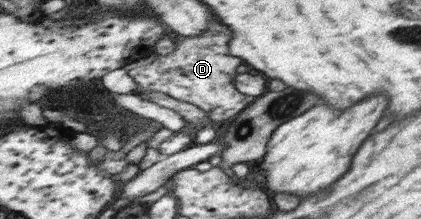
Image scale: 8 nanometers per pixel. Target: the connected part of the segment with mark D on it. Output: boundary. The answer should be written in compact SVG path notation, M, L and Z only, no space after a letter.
M214 21L204 37L176 37L174 53L166 55L162 59L154 59L154 63L134 63L134 69L130 75L138 81L138 91L144 100L151 99L153 93L166 93L201 107L207 111L211 119L216 121L228 121L232 117L242 113L250 103L254 103L254 97L248 97L240 92L235 85L238 77L238 67L244 63L240 57L230 55L230 41L232 31Z

